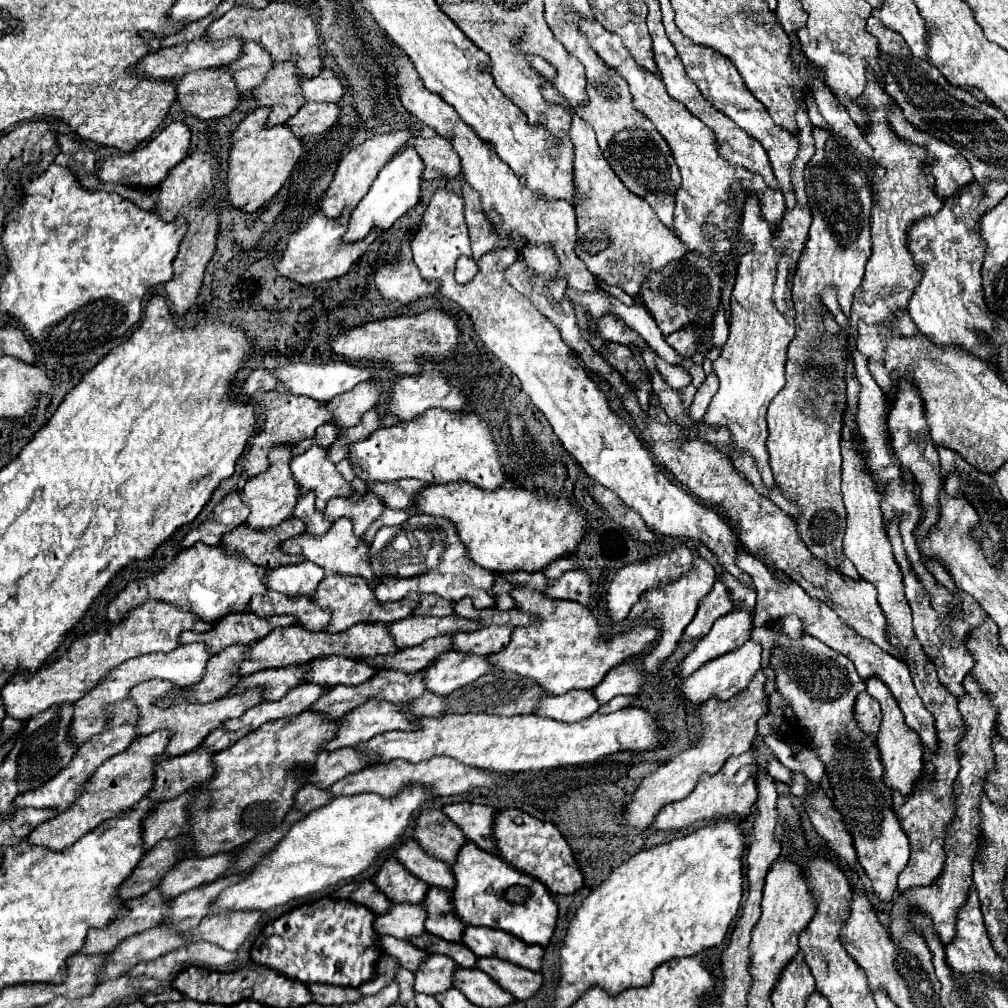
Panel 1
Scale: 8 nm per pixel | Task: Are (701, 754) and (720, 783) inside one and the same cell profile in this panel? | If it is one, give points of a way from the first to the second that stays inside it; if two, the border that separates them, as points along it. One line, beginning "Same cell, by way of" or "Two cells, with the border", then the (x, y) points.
Two cells, with the border (669, 804), (679, 802), (679, 800), (689, 796), (702, 775), (718, 774), (731, 756), (738, 756), (752, 748)

